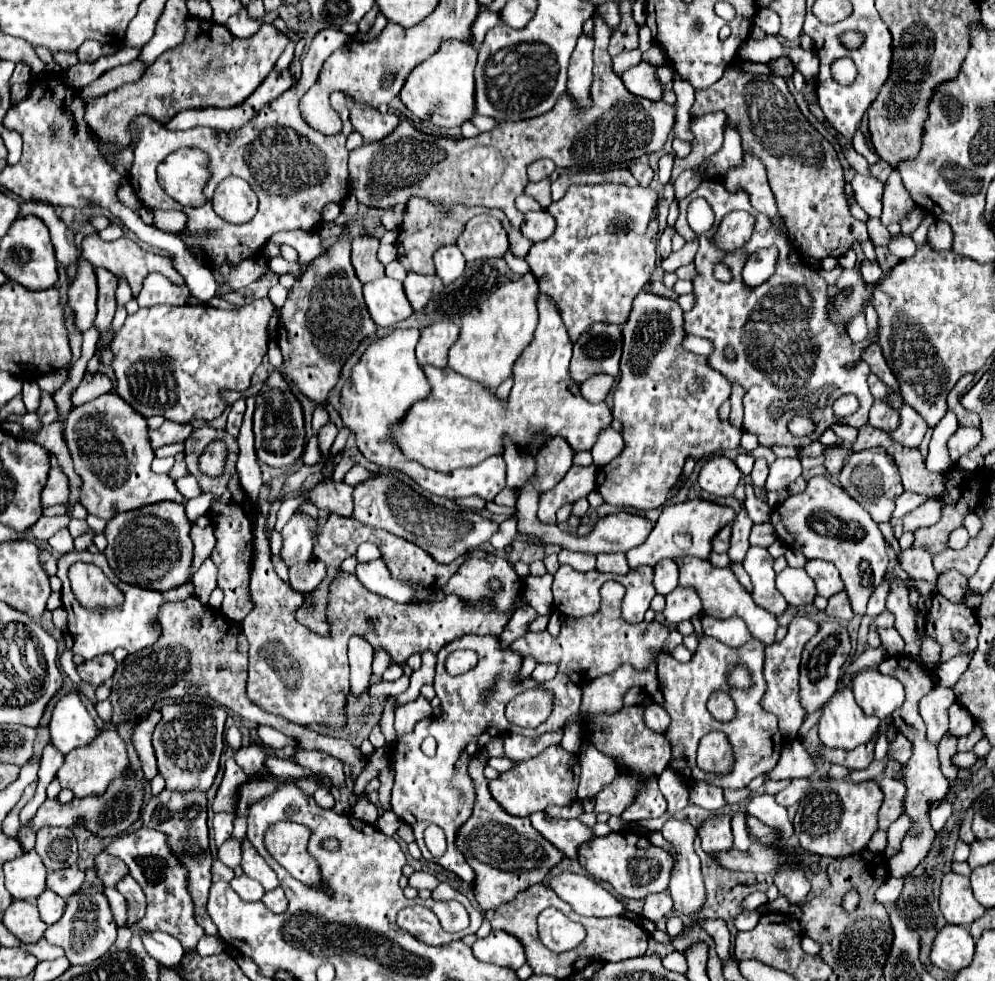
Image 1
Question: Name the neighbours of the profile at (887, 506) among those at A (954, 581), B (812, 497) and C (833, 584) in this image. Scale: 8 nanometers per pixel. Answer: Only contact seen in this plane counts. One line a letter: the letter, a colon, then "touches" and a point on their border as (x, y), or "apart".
A: apart
B: touches (860, 505)
C: apart

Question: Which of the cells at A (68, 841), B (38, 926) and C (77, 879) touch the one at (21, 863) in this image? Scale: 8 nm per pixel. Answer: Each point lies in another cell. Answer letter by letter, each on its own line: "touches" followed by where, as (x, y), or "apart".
A: touches (41, 859)
B: touches (24, 900)
C: touches (46, 879)

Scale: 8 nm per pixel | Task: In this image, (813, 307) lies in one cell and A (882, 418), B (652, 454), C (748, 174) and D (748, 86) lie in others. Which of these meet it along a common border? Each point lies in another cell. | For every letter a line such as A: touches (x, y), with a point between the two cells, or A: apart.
A: touches (869, 411)
B: touches (717, 369)
C: touches (749, 202)
D: touches (793, 243)

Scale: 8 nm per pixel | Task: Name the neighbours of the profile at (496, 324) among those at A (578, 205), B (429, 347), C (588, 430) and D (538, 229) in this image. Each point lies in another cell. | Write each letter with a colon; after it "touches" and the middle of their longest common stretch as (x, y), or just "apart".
A: touches (536, 281)
B: touches (452, 344)
C: touches (533, 333)
D: apart

